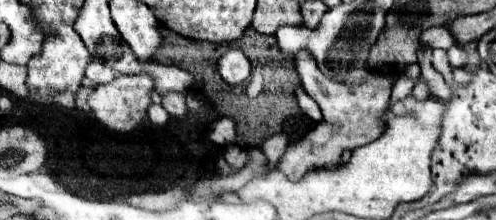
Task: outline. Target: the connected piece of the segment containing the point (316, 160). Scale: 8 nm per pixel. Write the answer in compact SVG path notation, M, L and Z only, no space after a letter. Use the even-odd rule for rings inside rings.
M305 52L297 54L295 64L303 82L303 90L319 104L324 120L311 132L307 132L307 136L289 144L285 154L281 156L277 168L293 182L301 180L303 174L313 168L337 166L341 162L343 150L355 150L357 146L365 146L377 140L385 130L385 114L393 90L393 80L379 74L369 76L365 82L357 86L345 86L341 82L333 82L321 74L313 58Z

